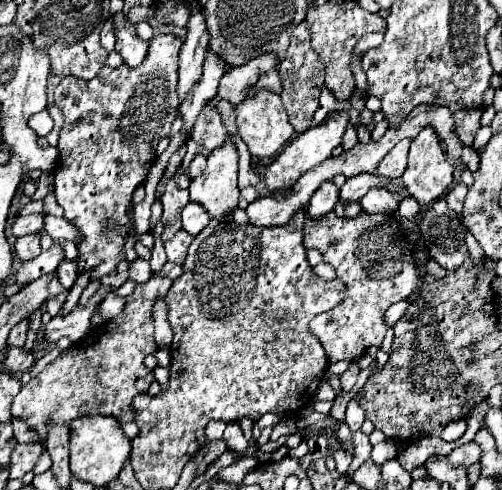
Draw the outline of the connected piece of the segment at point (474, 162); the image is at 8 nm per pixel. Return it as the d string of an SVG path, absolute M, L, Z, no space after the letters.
M464 148L462 150L462 160L466 162L466 166L476 172L478 170L478 162L480 162L480 152L474 150L474 148Z

